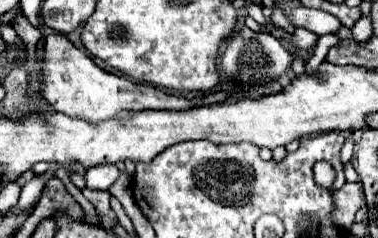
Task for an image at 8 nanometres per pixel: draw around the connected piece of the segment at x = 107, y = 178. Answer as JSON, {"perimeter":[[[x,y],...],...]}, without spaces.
{"perimeter":[[[93,166],[85,174],[85,184],[91,190],[107,190],[119,176],[117,166]]]}

